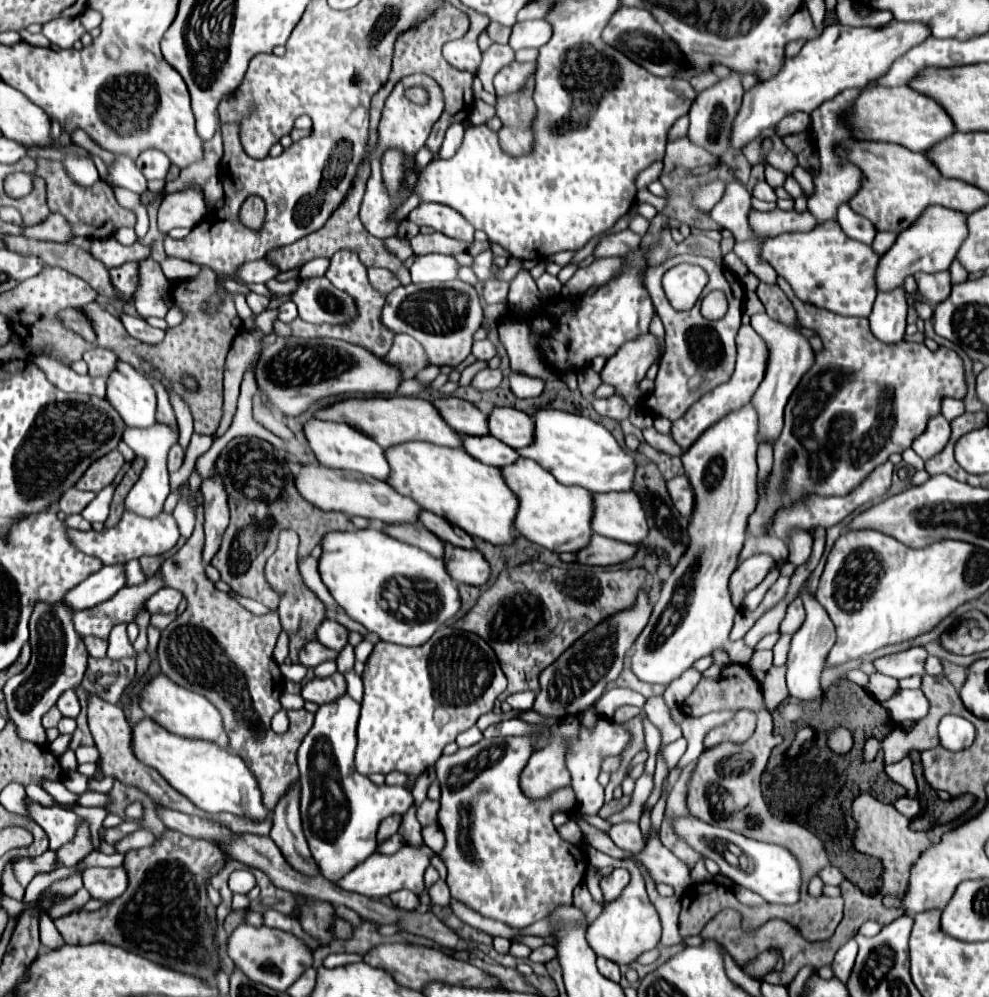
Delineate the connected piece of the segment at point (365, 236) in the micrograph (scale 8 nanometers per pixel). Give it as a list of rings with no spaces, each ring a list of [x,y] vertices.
[[[366,159],[366,161],[363,161],[359,165],[358,173],[353,181],[351,191],[347,193],[345,201],[337,207],[337,211],[329,217],[329,221],[327,221],[319,231],[315,231],[315,233],[311,233],[311,235],[299,239],[299,241],[293,243],[293,245],[285,245],[285,247],[271,249],[271,251],[267,253],[267,259],[269,259],[275,267],[279,267],[279,271],[285,273],[285,271],[291,271],[291,269],[303,267],[307,261],[317,259],[317,257],[325,257],[325,259],[329,259],[335,251],[339,251],[339,249],[343,249],[343,247],[349,247],[349,249],[353,249],[353,251],[359,255],[359,259],[361,259],[367,267],[385,267],[385,269],[389,269],[391,273],[395,273],[397,279],[399,279],[403,285],[411,283],[409,269],[405,267],[405,263],[399,261],[399,257],[397,257],[395,253],[387,251],[387,245],[385,245],[381,239],[375,239],[373,235],[369,235],[367,229],[363,227],[363,223],[359,221],[359,205],[361,205],[361,199],[363,199],[365,186],[370,173],[370,164]]]

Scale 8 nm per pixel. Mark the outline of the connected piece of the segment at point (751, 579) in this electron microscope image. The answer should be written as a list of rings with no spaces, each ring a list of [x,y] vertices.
[[[755,553],[753,557],[745,559],[731,575],[729,581],[729,591],[733,597],[735,607],[741,605],[741,599],[745,597],[747,591],[751,591],[753,587],[757,587],[763,577],[771,571],[773,567],[773,557],[767,553]]]

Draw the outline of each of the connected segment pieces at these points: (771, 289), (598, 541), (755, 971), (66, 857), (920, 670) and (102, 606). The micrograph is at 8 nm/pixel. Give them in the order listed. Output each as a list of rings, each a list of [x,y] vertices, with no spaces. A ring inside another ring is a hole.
[[[759,283],[757,295],[761,303],[765,305],[767,313],[783,323],[793,323],[795,321],[795,309],[787,295],[779,289],[779,285],[769,285],[769,283]]]
[[[593,533],[591,543],[577,553],[579,561],[583,565],[617,565],[621,561],[631,559],[637,553],[637,545],[629,545],[629,543],[621,543],[621,541],[611,541],[607,537],[601,537],[597,533]]]
[[[776,949],[767,950],[765,953],[761,953],[753,963],[749,963],[749,967],[745,967],[745,971],[751,977],[759,979],[759,977],[763,977],[765,973],[769,973],[775,967],[775,961],[777,961],[779,956],[780,953]]]
[[[83,821],[75,839],[57,851],[59,867],[71,867],[83,857],[87,857],[91,851],[93,851],[93,845],[91,845],[91,835],[89,835],[89,825],[87,821]]]
[[[911,647],[909,651],[897,653],[897,655],[887,655],[877,659],[873,665],[877,667],[879,673],[903,679],[903,677],[913,677],[925,675],[925,661],[927,661],[927,651],[923,647]]]
[[[157,571],[157,575],[149,577],[139,585],[123,587],[123,591],[117,591],[107,603],[99,603],[97,607],[77,611],[75,613],[77,633],[81,637],[91,635],[105,641],[117,623],[135,621],[137,613],[143,611],[145,599],[149,599],[161,587],[165,587],[165,581],[161,577],[161,571]]]

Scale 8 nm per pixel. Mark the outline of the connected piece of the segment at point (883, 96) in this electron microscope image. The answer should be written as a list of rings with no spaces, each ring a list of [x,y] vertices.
[[[871,87],[857,97],[849,119],[855,127],[855,139],[887,141],[909,147],[911,151],[927,153],[935,143],[941,143],[955,133],[955,123],[949,113],[931,97],[911,87]]]

